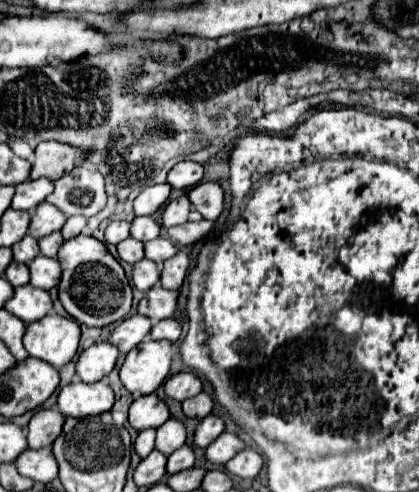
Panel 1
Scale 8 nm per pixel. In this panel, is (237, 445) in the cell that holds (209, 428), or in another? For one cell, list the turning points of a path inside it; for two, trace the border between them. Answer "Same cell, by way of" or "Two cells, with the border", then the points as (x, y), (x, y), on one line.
Two cells, with the border (206, 449), (214, 440), (216, 440), (216, 438), (218, 438), (218, 436), (220, 436), (220, 434), (222, 434), (223, 431), (225, 431)

